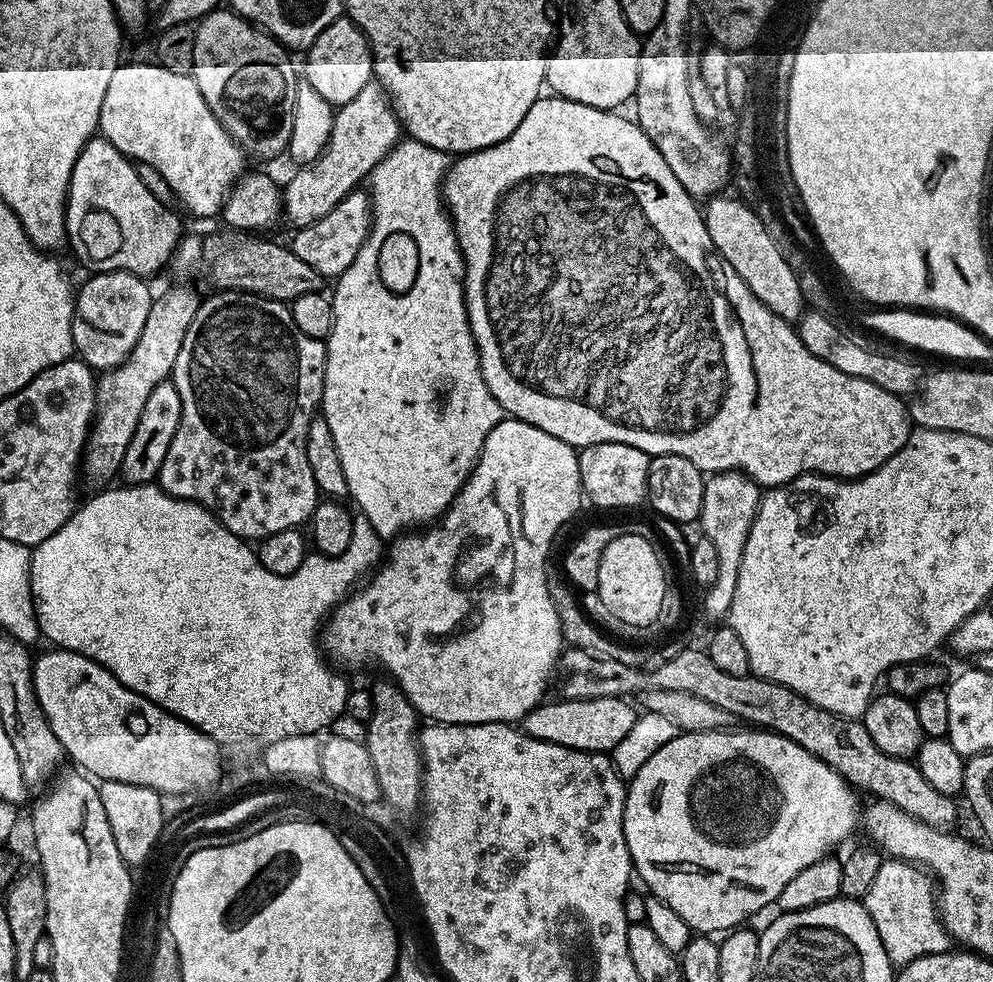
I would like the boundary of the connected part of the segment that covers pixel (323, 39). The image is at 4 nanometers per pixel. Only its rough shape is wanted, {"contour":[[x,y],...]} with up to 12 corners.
{"contour":[[347,18],[306,49],[302,76],[333,106],[373,83],[372,48]]}

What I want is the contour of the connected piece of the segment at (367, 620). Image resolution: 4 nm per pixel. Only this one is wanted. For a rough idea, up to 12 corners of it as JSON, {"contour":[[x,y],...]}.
{"contour":[[501,418],[332,609],[438,724],[523,721],[565,647],[577,449]]}

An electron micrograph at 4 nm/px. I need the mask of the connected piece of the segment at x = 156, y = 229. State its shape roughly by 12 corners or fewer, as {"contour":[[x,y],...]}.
{"contour":[[109,140],[86,142],[66,237],[97,272],[149,278],[180,220]]}

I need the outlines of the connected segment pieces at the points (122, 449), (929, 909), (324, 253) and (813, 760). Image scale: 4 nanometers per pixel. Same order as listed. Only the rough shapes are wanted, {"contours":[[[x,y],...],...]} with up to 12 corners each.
{"contours":[[[201,297],[152,301],[142,338],[97,379],[82,480],[119,473],[146,398],[171,377]],[[885,859],[862,903],[893,966],[942,954],[933,877]],[[357,190],[290,247],[326,280],[354,262],[371,232],[371,199]],[[681,731],[624,797],[635,875],[741,927],[855,828],[776,732]]]}

